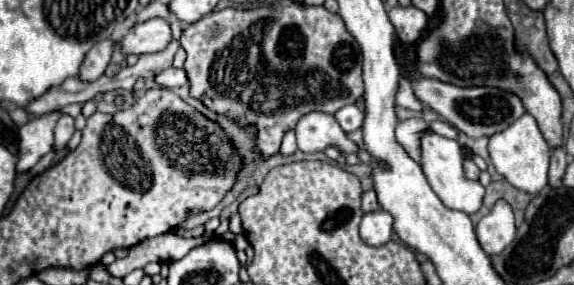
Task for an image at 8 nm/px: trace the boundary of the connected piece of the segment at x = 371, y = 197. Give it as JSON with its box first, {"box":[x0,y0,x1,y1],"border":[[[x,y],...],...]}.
{"box":[361,189,379,213],"border":[[[375,189],[363,193],[363,203],[361,203],[361,207],[363,207],[365,213],[379,209],[379,201],[377,201],[377,193],[375,193]]]}

